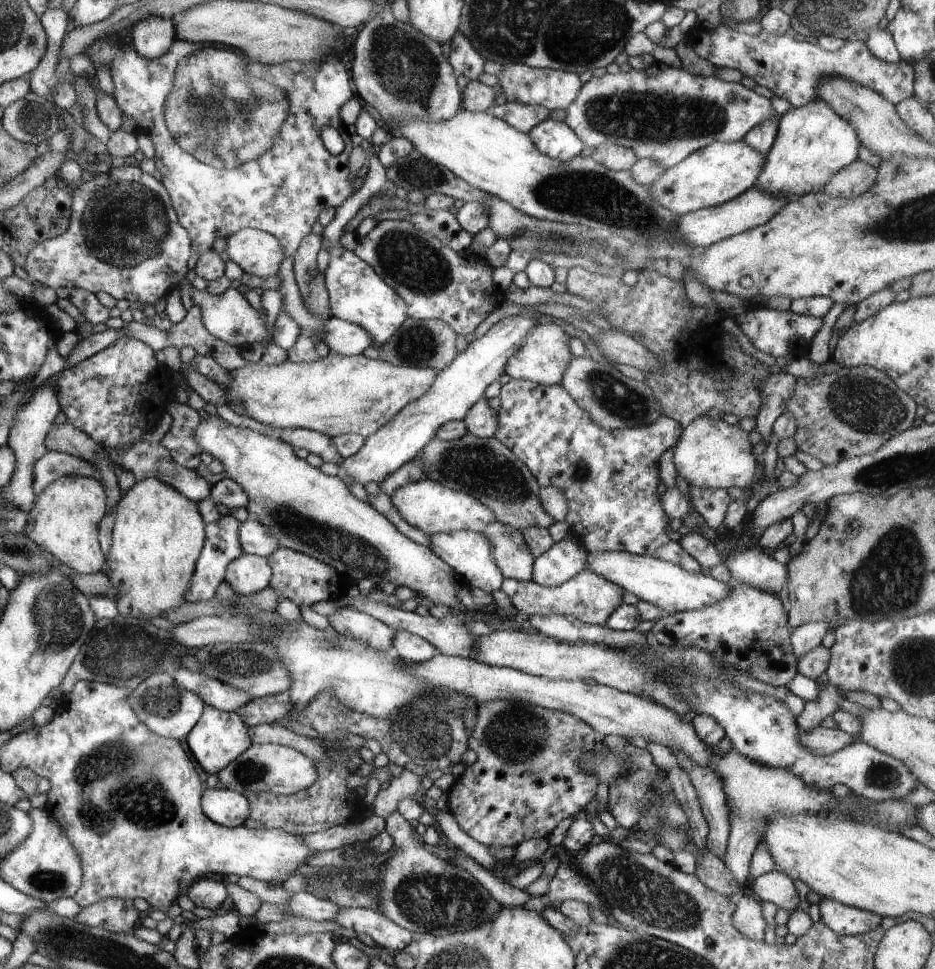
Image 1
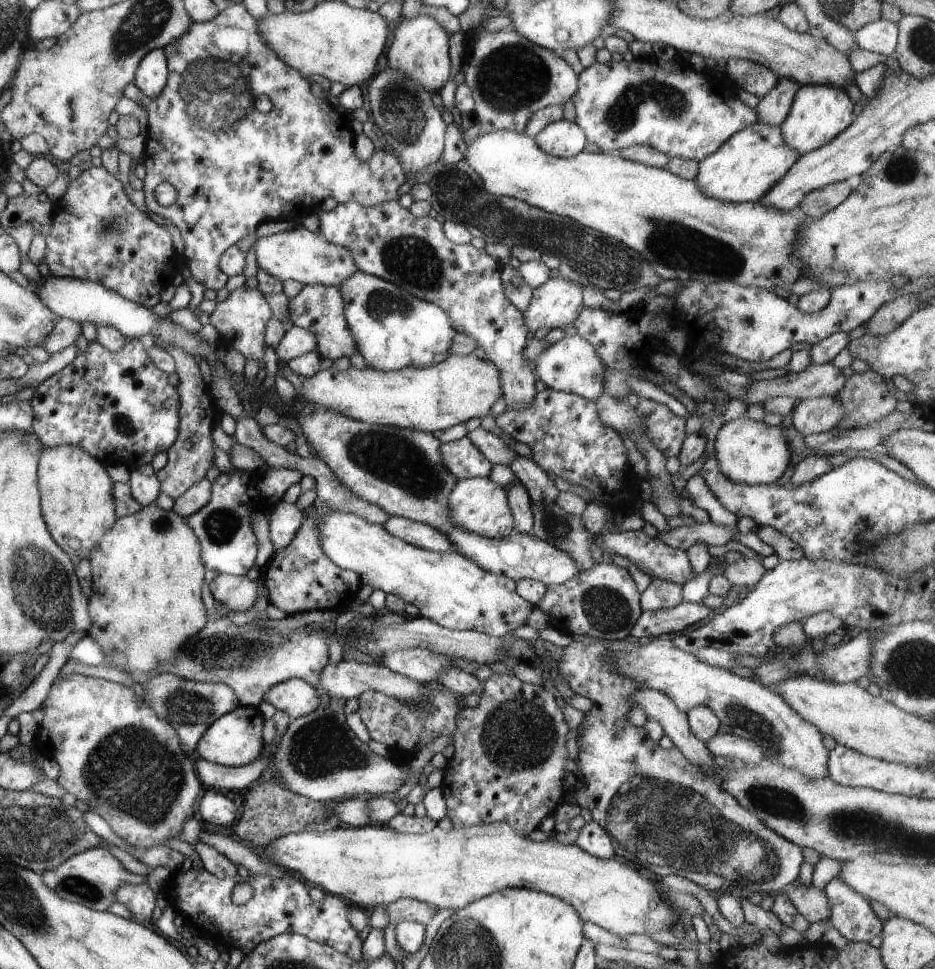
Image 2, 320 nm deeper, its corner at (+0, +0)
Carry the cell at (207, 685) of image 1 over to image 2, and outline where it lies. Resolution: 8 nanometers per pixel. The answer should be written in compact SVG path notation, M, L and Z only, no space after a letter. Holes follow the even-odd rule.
M288 679L272 686L263 697L292 720L306 716L318 708L320 690L302 679Z

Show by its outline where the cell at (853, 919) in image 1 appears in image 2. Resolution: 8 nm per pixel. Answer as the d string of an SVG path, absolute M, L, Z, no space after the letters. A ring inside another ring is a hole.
M835 877L825 886L831 906L830 924L849 942L869 943L883 929L883 921L870 903Z

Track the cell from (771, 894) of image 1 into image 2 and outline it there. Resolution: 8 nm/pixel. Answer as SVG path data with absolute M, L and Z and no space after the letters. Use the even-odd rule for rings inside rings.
M790 883L780 893L790 899L796 910L806 918L809 924L820 922L820 920L829 920L831 906L824 891L820 891L814 886L801 888Z

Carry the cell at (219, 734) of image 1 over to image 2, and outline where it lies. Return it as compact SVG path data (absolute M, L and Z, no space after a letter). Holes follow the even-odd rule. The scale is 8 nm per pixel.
M239 704L232 712L221 716L209 726L205 736L198 741L194 753L208 762L227 767L243 767L254 762L263 752L264 719L257 707Z

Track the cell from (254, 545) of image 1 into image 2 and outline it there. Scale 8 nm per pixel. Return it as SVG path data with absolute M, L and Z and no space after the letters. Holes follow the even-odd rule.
M280 500L271 506L270 517L269 531L273 547L277 551L292 542L305 516L294 503Z

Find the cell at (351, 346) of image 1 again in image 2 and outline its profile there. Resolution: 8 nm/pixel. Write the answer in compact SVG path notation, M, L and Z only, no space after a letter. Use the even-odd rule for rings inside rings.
M294 325L290 330L285 331L282 340L275 348L275 353L277 358L286 364L290 359L314 351L316 343L317 338L314 333Z

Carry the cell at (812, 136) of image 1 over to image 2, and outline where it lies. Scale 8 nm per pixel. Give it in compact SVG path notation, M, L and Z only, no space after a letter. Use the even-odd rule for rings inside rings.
M804 85L794 95L788 116L779 126L784 142L791 146L798 154L809 153L824 146L830 139L838 136L851 122L854 122L854 105L848 93L832 85Z

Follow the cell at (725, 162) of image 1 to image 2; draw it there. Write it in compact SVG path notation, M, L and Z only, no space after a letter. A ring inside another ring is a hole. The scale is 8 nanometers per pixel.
M758 120L733 134L714 154L699 161L699 171L694 180L707 195L722 202L758 202L800 157L797 150L784 142L778 125Z

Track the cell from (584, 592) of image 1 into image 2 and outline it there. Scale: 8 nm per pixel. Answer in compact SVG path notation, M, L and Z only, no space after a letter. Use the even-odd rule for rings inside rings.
M596 563L565 583L550 584L536 608L549 614L552 627L561 632L604 640L629 639L632 627L644 611L641 593L628 569L618 567L615 563Z

